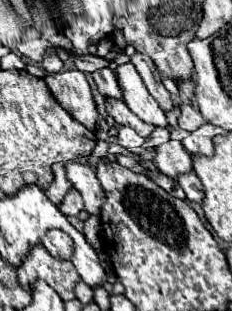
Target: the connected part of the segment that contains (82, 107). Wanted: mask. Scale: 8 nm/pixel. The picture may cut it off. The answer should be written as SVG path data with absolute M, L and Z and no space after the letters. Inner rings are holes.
M79 69L47 73L45 83L51 89L53 97L57 99L57 103L69 115L73 115L87 129L97 131L99 113L97 113L93 95L91 95L91 87Z

